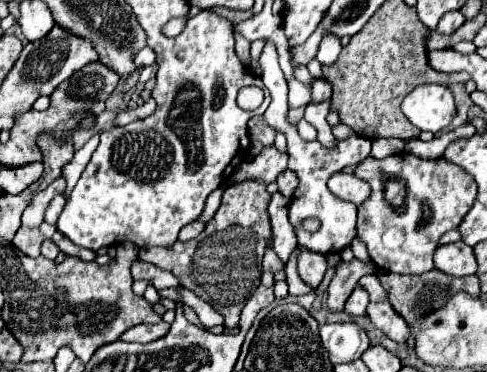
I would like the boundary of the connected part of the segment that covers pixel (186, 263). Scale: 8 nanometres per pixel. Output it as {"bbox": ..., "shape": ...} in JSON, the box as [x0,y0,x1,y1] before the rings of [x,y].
{"bbox":[139,181,271,327],"shape":[[[243,181],[225,189],[221,207],[205,229],[191,241],[175,241],[169,247],[145,247],[139,251],[141,261],[149,261],[171,271],[183,287],[193,291],[199,299],[207,301],[217,313],[223,315],[225,327],[239,327],[241,311],[259,287],[263,251],[271,239],[271,225],[267,215],[271,193],[263,181]]]}

